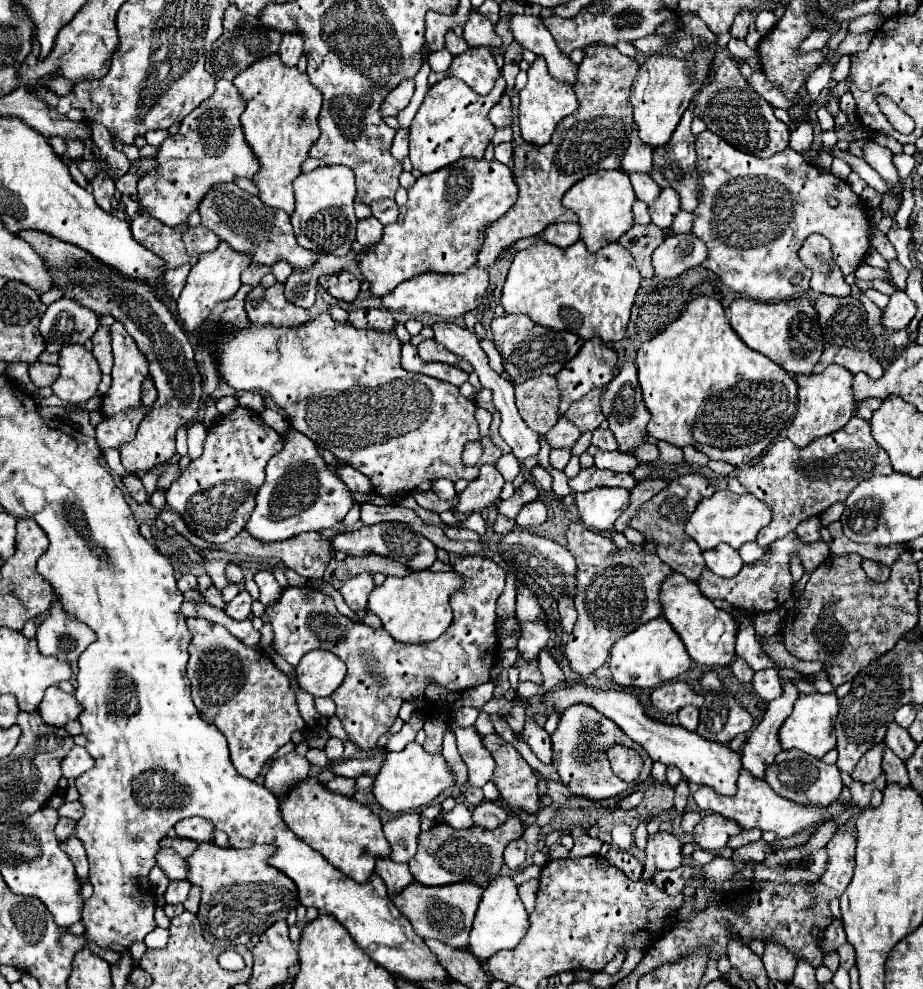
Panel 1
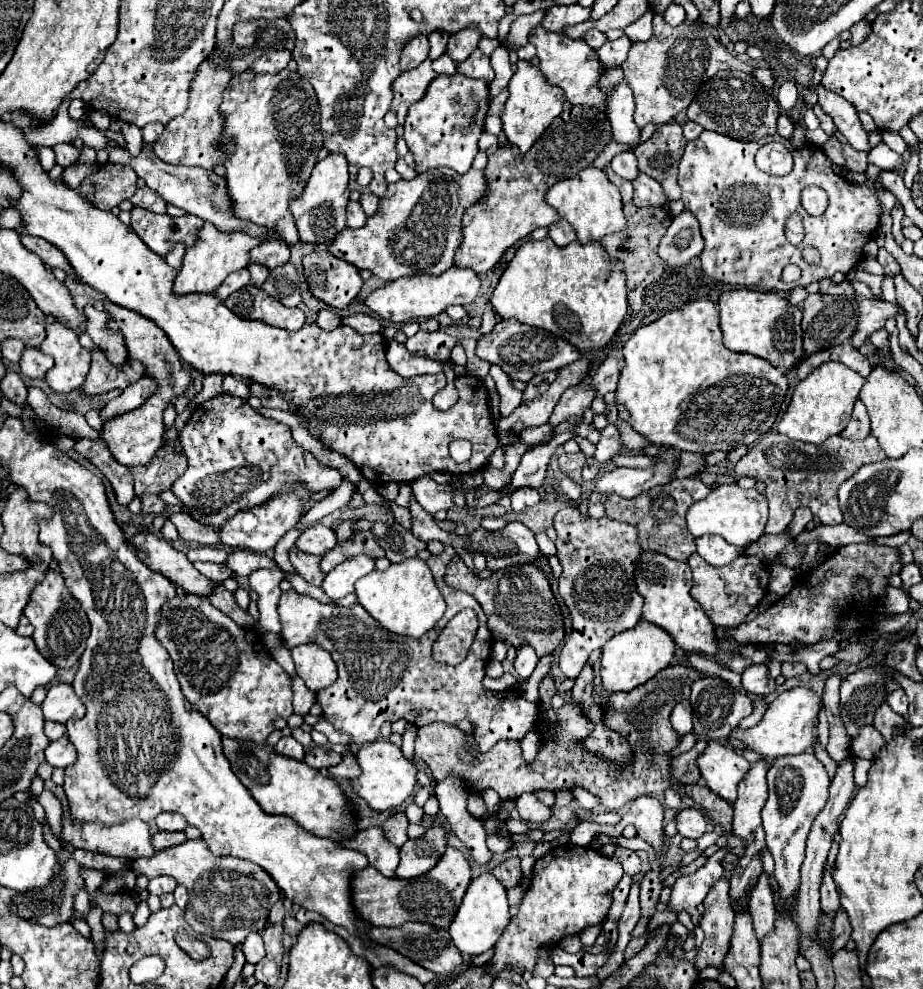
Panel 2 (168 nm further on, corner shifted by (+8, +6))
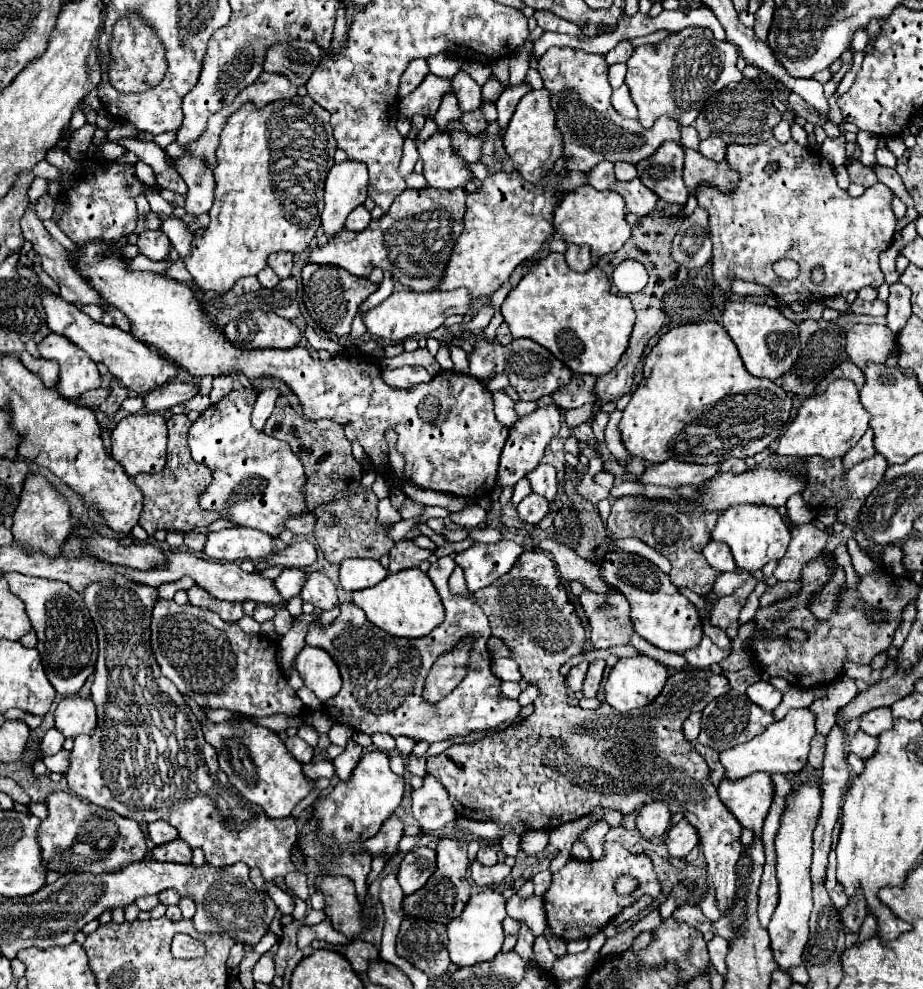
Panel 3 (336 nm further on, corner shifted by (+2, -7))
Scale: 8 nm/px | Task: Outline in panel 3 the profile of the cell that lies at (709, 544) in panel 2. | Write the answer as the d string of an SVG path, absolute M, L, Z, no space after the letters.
M709 541L707 545L705 545L705 549L703 549L703 555L705 555L705 559L709 561L709 565L713 567L713 569L717 569L717 571L735 571L737 569L737 565L735 565L735 561L731 559L731 551L729 551L729 547L725 545L725 543L719 543L719 541Z

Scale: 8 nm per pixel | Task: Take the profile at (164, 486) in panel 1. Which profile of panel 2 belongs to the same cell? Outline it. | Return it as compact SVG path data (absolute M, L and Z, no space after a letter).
M175 428L165 430L165 440L169 442L171 448L161 448L157 450L155 458L145 464L145 466L135 466L131 468L133 478L135 478L135 494L141 498L143 512L163 512L165 502L159 500L159 492L171 488L171 484L185 472L187 460L183 454L175 454Z

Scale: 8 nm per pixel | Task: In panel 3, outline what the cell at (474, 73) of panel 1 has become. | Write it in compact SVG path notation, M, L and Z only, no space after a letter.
M491 75L489 81L483 85L483 99L485 99L485 101L493 101L495 97L501 95L501 91L503 91L503 85Z

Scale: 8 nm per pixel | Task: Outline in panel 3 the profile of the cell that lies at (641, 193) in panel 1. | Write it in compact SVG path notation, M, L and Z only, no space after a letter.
M619 161L619 163L615 163L615 177L617 177L619 181L631 181L631 179L637 177L637 169L635 169L635 165L631 165L631 163Z

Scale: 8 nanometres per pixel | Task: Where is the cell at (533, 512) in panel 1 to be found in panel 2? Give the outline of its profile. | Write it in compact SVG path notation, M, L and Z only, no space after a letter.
M521 488L521 490L515 490L509 494L511 498L511 506L513 506L513 512L521 512L525 508L531 508L539 502L539 494L535 488Z

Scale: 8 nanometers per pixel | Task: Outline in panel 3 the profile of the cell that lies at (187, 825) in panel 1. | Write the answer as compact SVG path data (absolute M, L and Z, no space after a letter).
M153 821L147 825L147 837L157 846L177 839L177 833L167 821Z

